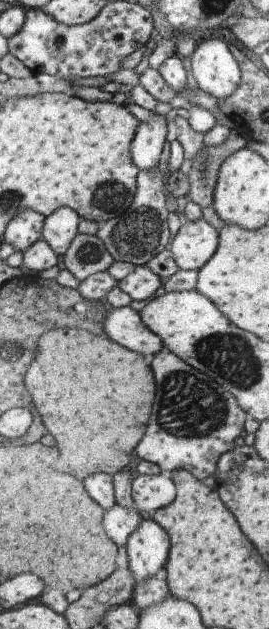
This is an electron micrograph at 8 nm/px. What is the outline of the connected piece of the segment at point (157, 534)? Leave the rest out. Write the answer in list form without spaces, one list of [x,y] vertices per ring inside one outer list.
[[[150,516],[142,520],[125,546],[130,570],[136,583],[139,583],[165,567],[170,539],[168,533]]]

